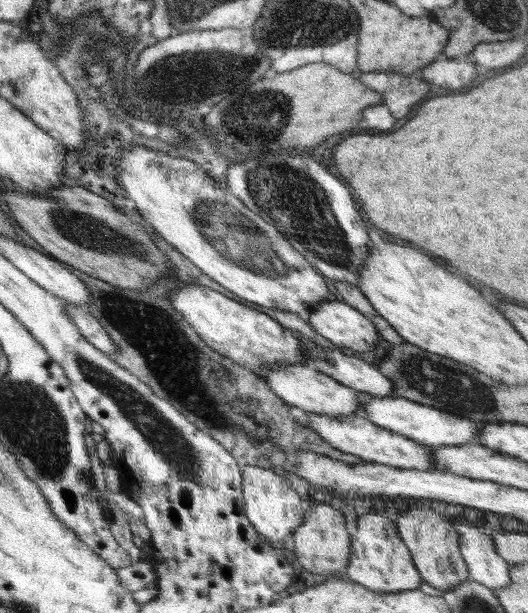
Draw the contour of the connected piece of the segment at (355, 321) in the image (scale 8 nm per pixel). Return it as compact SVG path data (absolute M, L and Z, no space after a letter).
M332 297L324 299L311 310L308 322L337 347L365 353L375 350L379 342L379 332L368 316Z

